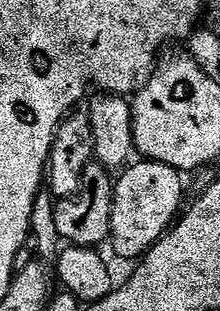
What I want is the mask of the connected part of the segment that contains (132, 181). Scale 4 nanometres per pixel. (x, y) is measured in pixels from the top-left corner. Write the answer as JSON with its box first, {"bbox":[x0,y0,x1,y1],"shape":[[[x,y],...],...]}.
{"bbox":[108,159,184,262],"shape":[[[145,159],[135,160],[129,167],[121,170],[119,177],[122,178],[114,181],[114,202],[108,245],[114,248],[116,256],[133,262],[135,259],[145,257],[179,216],[183,208],[184,177],[178,170],[164,163]]]}

